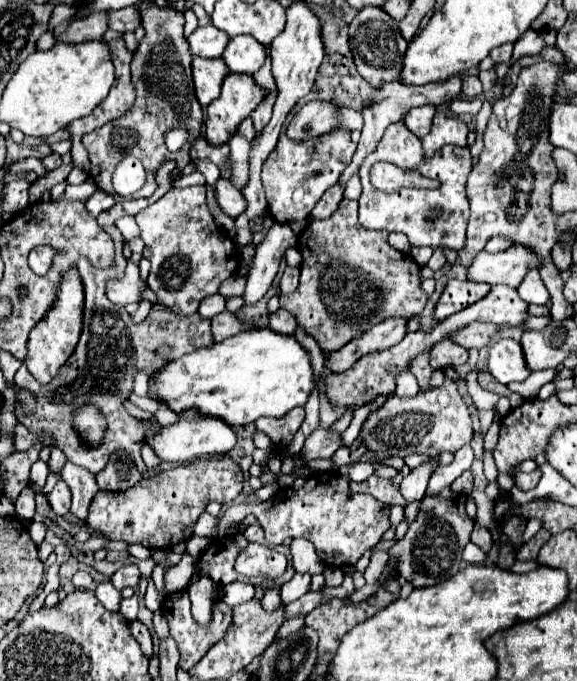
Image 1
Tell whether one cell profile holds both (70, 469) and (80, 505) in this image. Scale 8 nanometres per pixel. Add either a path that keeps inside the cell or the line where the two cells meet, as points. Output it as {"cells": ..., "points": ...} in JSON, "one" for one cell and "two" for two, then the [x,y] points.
{"cells":"one","points":[[77,487]]}

